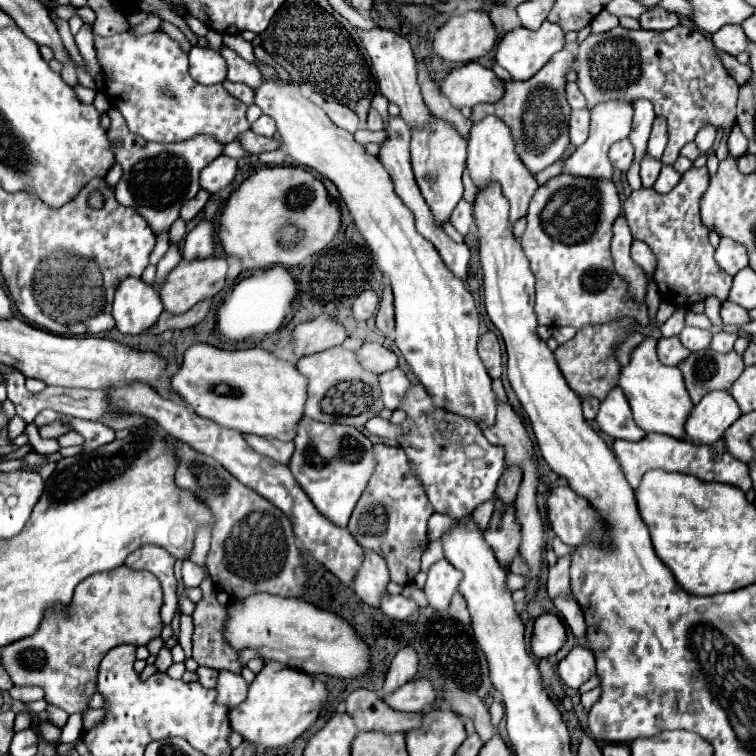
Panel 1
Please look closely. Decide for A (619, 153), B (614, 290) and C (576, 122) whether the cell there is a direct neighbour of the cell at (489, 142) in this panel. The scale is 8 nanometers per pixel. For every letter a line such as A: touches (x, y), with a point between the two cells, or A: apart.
A: apart
B: touches (530, 202)
C: apart

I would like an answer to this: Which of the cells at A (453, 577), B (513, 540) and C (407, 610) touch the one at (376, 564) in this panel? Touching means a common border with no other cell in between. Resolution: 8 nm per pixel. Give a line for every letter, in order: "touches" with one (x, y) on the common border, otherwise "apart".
A: apart
B: apart
C: touches (380, 599)

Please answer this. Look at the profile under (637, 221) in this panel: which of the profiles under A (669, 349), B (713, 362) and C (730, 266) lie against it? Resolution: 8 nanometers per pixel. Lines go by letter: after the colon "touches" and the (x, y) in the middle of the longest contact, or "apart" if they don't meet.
A: apart
B: apart
C: touches (719, 265)

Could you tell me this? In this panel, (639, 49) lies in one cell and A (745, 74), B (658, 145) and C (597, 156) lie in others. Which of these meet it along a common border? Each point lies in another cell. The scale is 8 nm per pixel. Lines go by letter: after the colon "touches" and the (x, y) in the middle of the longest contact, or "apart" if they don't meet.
A: touches (727, 69)
B: touches (667, 133)
C: touches (611, 100)

